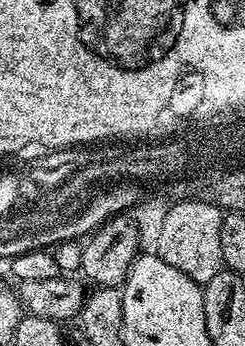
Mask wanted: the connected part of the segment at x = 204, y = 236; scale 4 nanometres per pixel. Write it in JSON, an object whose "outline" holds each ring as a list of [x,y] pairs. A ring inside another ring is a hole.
{"outline":[[[179,200],[176,203],[162,219],[154,247],[156,255],[199,285],[206,284],[224,267],[220,250],[220,223],[223,210],[198,202]]]}

